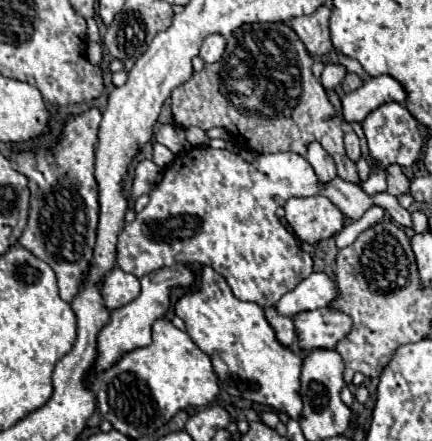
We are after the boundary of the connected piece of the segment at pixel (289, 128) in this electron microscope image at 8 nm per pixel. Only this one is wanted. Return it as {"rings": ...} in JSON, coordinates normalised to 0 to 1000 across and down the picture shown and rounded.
{"rings":[[[660,52],[613,57],[558,57],[525,88],[525,111],[512,138],[475,147],[470,161],[451,161],[447,175],[396,211],[396,256],[410,288],[461,288],[479,297],[493,288],[519,288],[542,308],[563,308],[576,338],[595,347],[711,347],[711,329],[738,320],[743,333],[775,361],[780,397],[808,415],[836,420],[826,374],[803,356],[794,333],[794,283],[785,274],[752,274],[775,243],[762,234],[757,211],[738,179],[720,166],[725,129],[711,120],[701,93]]]}

